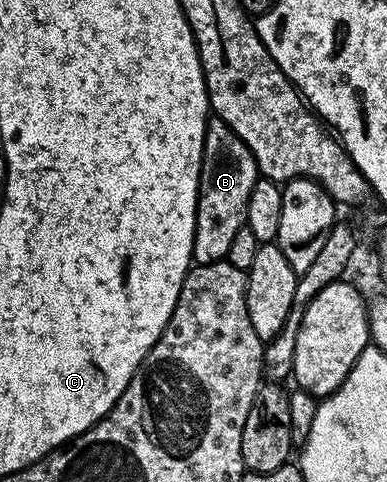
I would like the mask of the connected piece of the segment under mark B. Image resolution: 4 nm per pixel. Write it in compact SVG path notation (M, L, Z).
M209 118L202 149L200 192L196 198L192 246L192 258L197 264L227 260L228 250L238 229L246 225L246 201L250 201L250 189L254 189L257 178L256 162L250 149L246 149L244 142L221 119Z

